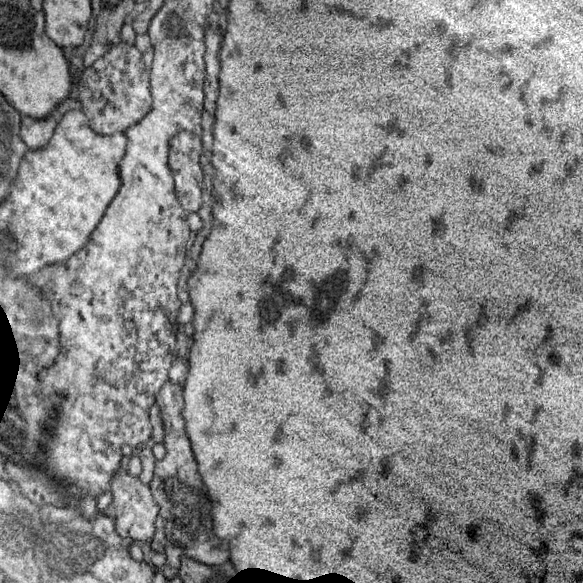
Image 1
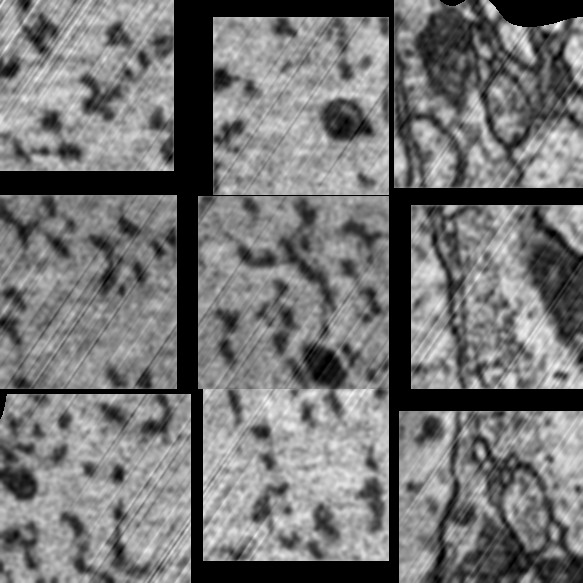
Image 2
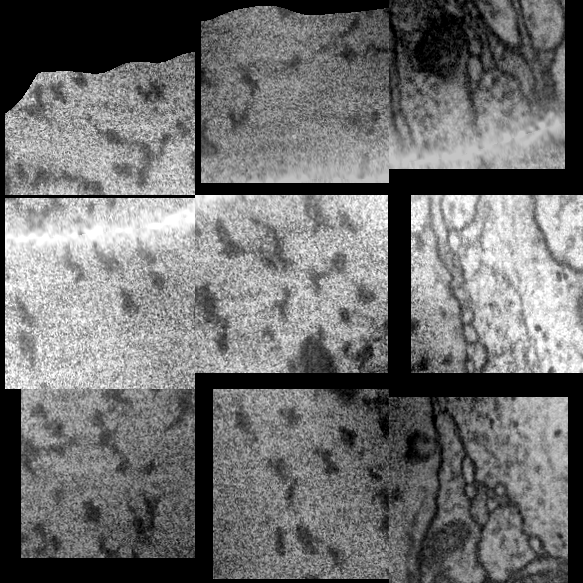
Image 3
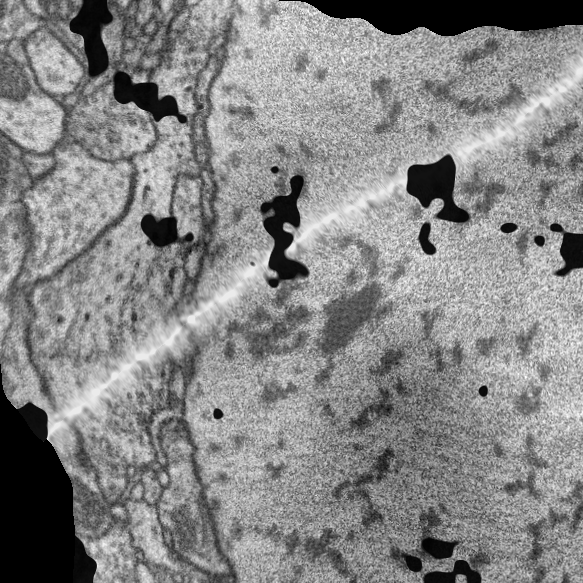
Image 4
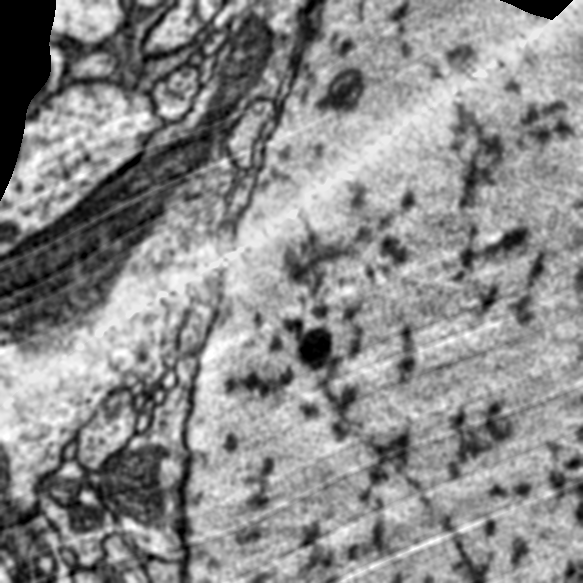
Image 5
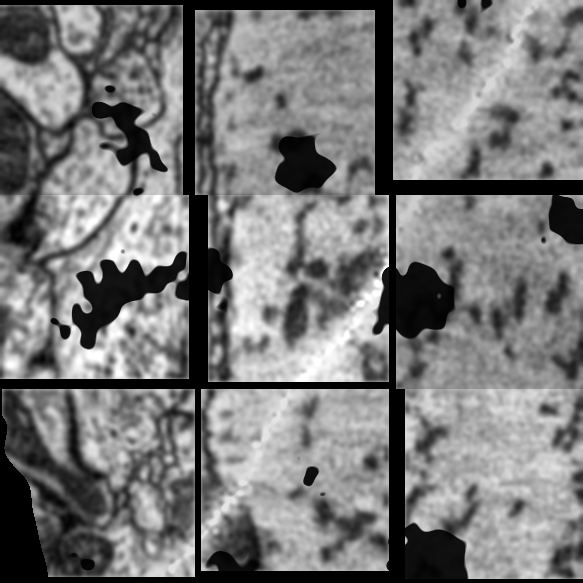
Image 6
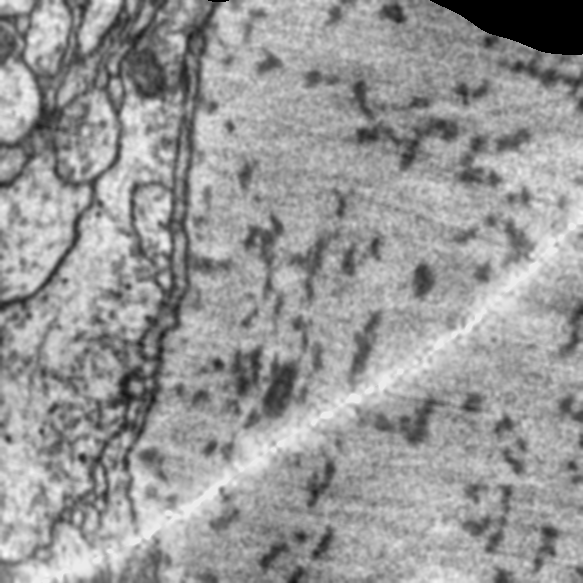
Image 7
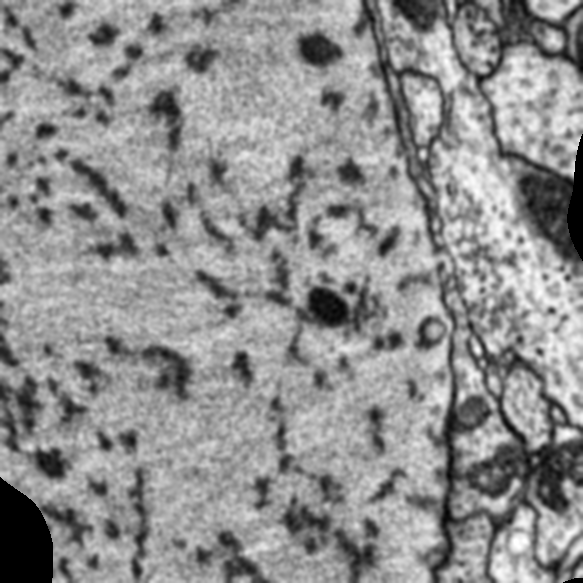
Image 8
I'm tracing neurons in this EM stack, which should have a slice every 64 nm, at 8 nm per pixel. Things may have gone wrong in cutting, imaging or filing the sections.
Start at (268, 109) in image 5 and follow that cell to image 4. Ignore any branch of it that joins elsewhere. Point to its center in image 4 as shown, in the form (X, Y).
(187, 227)

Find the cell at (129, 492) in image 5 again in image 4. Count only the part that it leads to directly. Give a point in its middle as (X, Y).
(185, 515)

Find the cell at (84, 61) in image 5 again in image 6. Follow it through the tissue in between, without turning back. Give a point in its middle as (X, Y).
(54, 145)

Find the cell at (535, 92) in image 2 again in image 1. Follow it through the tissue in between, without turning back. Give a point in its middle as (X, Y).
(108, 32)

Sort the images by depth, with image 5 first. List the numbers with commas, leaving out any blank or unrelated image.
5, 2, 8, 3, 7, 1, 6, 4

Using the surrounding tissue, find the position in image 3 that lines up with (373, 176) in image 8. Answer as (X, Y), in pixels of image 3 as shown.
(377, 250)

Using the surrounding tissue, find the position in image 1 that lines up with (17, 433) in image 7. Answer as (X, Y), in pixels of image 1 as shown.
(75, 387)

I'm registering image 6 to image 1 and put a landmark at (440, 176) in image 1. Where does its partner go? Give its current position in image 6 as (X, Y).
(462, 138)

